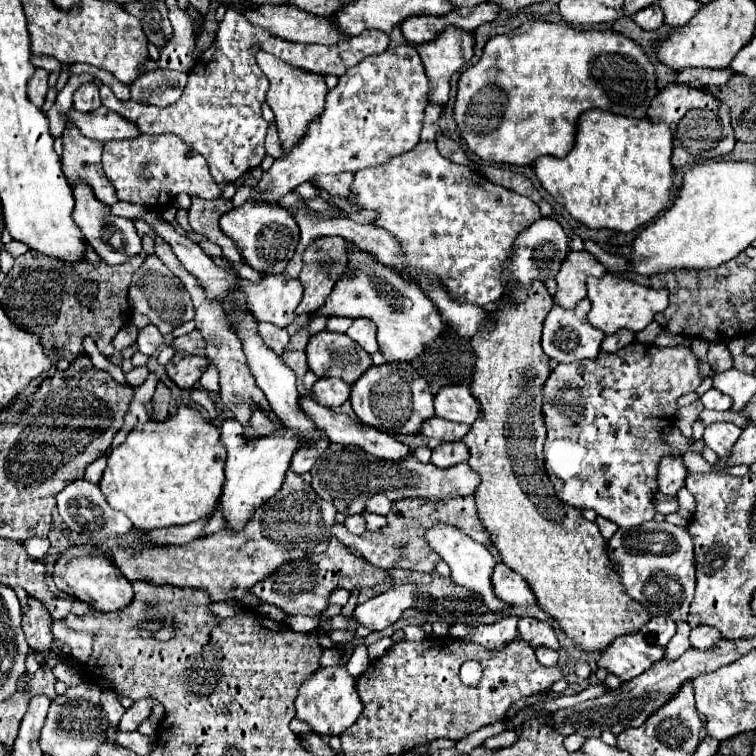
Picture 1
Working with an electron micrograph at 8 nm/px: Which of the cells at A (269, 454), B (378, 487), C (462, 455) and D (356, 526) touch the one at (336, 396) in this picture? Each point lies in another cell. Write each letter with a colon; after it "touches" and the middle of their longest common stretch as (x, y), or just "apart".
A: apart
B: apart
C: apart
D: apart

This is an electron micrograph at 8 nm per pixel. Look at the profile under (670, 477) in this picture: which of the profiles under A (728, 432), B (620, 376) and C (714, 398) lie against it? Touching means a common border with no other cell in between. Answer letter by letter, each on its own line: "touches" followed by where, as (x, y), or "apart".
A: apart
B: touches (658, 466)
C: apart

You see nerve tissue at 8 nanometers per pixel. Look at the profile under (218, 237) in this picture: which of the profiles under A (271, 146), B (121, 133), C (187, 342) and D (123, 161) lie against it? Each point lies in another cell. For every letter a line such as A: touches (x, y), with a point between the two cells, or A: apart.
A: apart
B: apart
C: apart
D: touches (205, 199)

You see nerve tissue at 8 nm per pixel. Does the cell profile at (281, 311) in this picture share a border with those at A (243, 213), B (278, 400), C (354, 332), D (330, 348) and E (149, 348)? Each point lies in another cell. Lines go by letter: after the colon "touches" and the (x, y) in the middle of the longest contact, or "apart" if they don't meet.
A: touches (273, 273)
B: touches (254, 318)
C: apart
D: apart
E: apart

